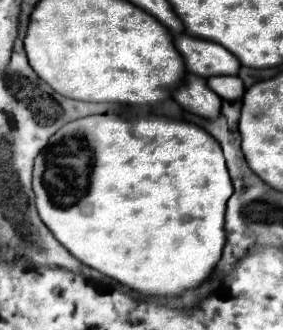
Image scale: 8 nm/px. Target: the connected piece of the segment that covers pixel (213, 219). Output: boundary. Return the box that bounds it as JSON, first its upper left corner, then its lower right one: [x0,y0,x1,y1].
[33,115,233,295]

